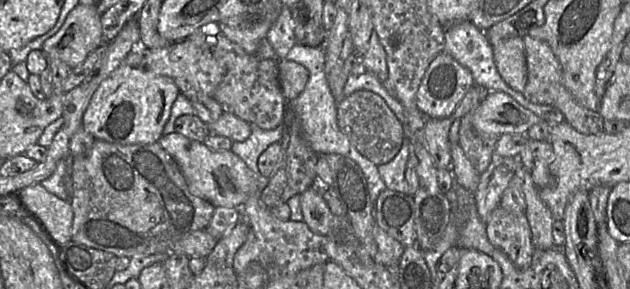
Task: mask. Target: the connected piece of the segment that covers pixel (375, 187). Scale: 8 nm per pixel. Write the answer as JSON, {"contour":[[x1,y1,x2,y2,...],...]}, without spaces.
{"contour":[[296,44,288,53,286,59,303,65,309,72,309,79,302,93,297,98,287,102,288,114,294,113,295,120,299,123,306,142,316,153,342,155,351,159,361,168,367,181,370,199,375,203,386,186,379,174,378,166,361,155,338,127,337,100,331,92,325,73,325,47,315,48]]}

